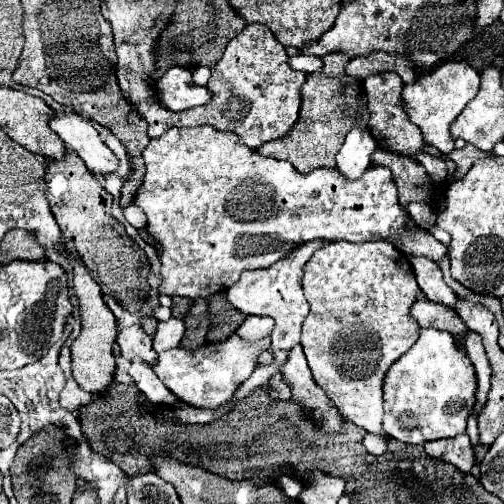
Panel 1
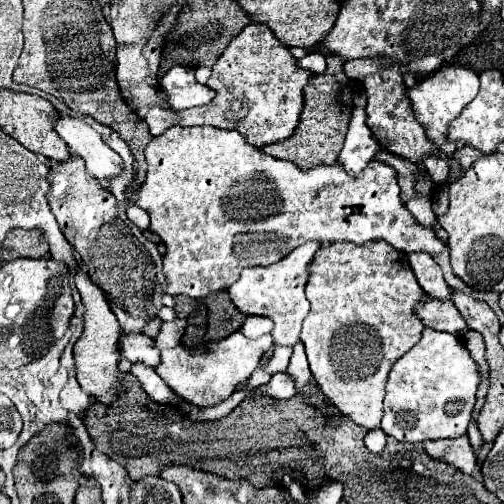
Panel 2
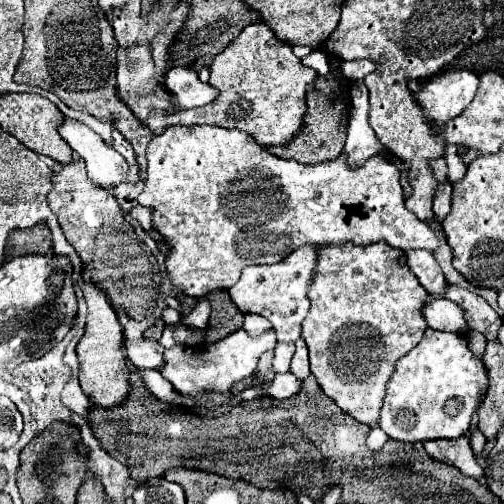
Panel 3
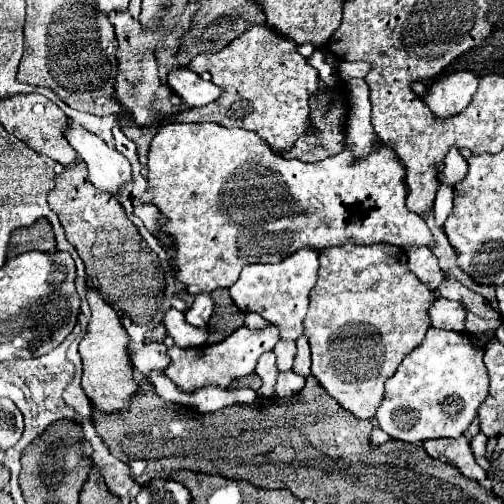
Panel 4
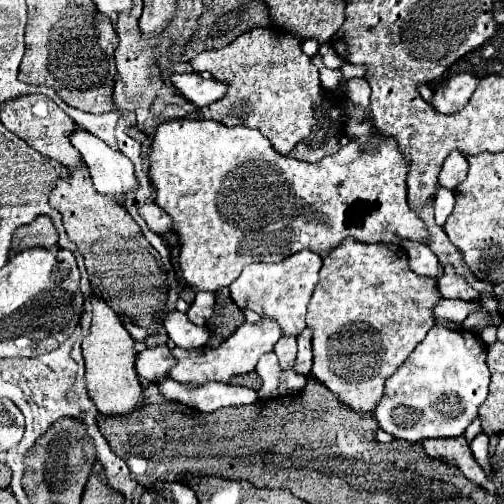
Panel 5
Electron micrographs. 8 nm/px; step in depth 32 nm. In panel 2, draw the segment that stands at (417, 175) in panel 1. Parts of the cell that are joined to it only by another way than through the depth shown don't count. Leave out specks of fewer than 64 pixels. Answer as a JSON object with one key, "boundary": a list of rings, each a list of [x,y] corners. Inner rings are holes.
{"boundary":[[[380,150],[376,152],[376,160],[384,162],[388,166],[392,166],[398,174],[398,186],[400,186],[400,198],[406,204],[408,200],[416,198],[416,182],[422,176],[422,168],[418,168],[416,164],[412,164],[410,160],[404,160],[400,156],[392,156],[388,150]]]}

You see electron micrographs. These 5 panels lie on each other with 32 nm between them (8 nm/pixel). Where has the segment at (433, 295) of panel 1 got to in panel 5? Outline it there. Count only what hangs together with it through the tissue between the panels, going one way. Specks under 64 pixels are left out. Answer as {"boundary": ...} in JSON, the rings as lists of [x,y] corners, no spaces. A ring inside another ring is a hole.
{"boundary":[[[406,242],[406,244],[404,244],[404,250],[410,254],[412,272],[416,272],[418,276],[424,276],[424,278],[440,280],[440,276],[444,274],[444,270],[440,268],[436,254],[434,254],[426,244]]]}

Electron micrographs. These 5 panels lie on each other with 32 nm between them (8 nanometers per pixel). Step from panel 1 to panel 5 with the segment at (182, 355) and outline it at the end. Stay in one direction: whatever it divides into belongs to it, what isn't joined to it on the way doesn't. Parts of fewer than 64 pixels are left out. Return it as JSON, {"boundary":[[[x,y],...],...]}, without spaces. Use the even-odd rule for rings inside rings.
{"boundary":[[[262,318],[258,324],[244,322],[228,340],[224,340],[216,348],[210,348],[210,346],[202,346],[202,348],[194,348],[194,350],[172,348],[172,356],[176,358],[176,364],[170,368],[168,376],[180,384],[192,384],[192,386],[200,386],[206,382],[228,384],[232,376],[252,372],[258,358],[266,352],[272,352],[274,344],[280,340],[280,336],[282,336],[280,326],[272,318]]]}

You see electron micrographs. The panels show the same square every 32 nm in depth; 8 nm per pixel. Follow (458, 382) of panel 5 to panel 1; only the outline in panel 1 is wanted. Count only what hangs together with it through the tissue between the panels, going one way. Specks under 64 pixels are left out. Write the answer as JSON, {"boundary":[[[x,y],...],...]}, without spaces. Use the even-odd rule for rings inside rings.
{"boundary":[[[422,328],[416,344],[388,368],[384,376],[384,430],[406,444],[454,438],[466,430],[468,412],[475,404],[476,372],[470,358],[454,344],[452,334]]]}

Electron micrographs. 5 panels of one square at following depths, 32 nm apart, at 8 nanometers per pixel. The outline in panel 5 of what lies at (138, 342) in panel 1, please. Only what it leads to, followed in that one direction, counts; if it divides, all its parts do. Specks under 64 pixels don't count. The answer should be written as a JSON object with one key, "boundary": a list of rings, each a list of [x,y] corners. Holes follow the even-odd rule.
{"boundary":[[[166,344],[160,346],[146,346],[146,348],[138,348],[138,356],[134,360],[138,374],[152,382],[156,378],[168,376],[168,368],[172,368],[176,364],[176,360],[170,354],[170,348]]]}

